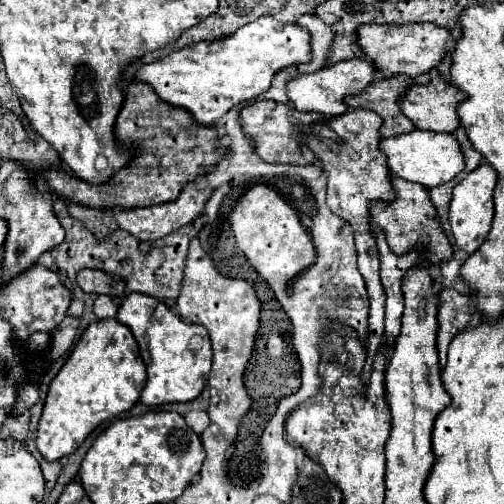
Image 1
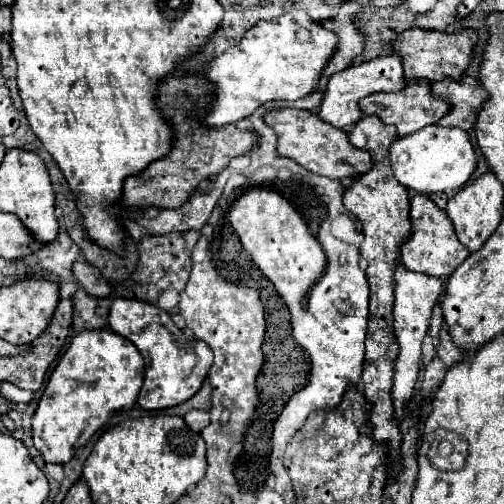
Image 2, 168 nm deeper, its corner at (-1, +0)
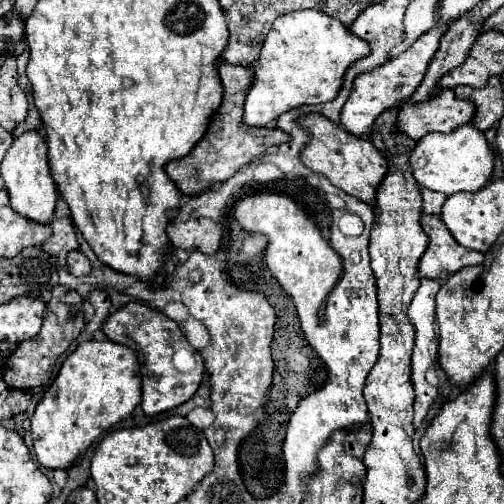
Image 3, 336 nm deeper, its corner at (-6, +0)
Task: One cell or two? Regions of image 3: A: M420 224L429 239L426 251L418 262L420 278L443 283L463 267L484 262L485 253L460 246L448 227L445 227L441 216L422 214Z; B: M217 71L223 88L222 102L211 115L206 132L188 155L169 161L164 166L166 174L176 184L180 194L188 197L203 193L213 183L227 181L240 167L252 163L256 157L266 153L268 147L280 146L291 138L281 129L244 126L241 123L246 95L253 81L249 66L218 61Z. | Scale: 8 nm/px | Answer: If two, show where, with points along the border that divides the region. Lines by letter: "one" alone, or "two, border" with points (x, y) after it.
A: one
B: one

